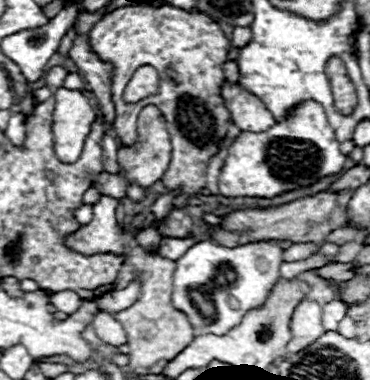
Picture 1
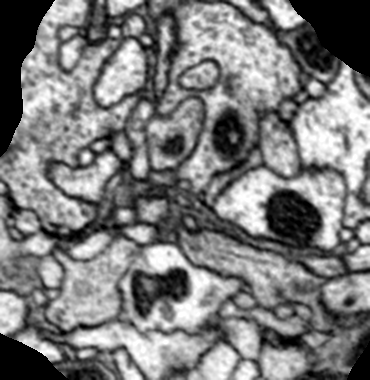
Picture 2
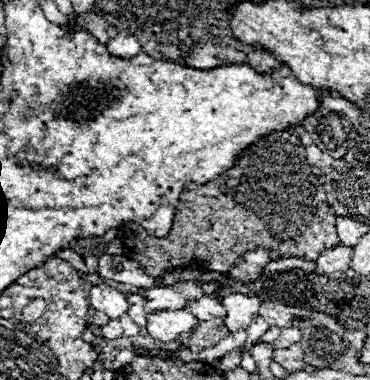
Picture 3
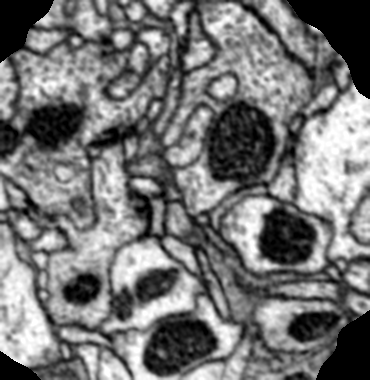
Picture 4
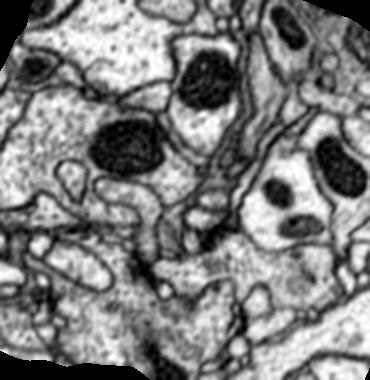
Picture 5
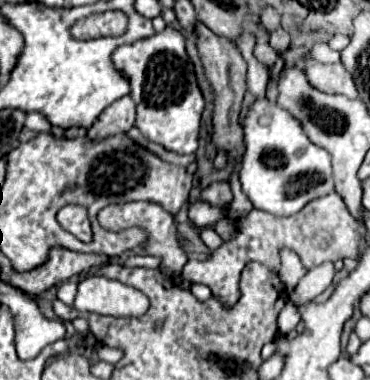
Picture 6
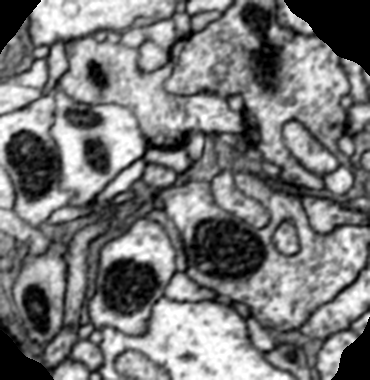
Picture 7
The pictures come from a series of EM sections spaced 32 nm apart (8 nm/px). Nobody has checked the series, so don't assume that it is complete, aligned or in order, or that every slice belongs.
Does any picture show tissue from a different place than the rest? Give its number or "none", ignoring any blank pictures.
3

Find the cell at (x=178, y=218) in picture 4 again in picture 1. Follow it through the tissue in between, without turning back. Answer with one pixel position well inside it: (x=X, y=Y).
(x=179, y=224)

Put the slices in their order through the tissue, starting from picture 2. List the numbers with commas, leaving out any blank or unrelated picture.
2, 1, 6, 5, 7, 4

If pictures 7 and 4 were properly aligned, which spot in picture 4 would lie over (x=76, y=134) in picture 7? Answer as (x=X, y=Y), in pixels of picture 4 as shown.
(x=142, y=305)

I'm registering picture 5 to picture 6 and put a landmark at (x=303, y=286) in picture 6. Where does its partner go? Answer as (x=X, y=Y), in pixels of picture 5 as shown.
(x=261, y=322)

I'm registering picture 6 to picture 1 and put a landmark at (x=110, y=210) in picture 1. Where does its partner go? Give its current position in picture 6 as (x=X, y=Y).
(x=198, y=266)

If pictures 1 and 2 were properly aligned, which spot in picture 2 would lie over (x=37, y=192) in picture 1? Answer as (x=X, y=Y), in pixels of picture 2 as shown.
(x=57, y=115)

